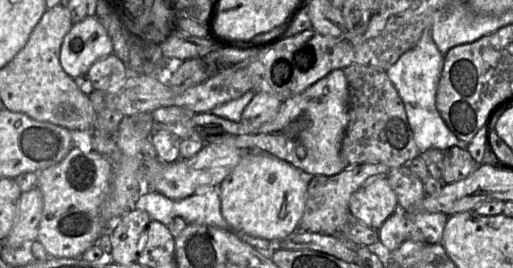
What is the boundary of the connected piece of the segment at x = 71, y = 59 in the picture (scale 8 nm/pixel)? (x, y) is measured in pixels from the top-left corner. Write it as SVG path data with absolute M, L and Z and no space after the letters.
M96 16L74 24L64 37L60 64L73 79L87 74L99 59L113 53L113 44L107 30Z

